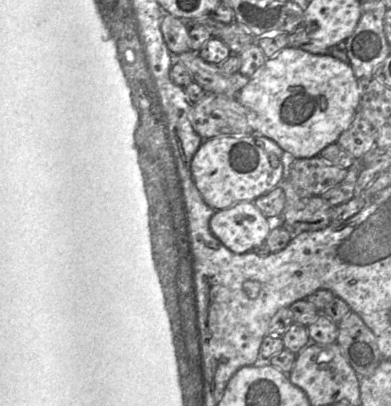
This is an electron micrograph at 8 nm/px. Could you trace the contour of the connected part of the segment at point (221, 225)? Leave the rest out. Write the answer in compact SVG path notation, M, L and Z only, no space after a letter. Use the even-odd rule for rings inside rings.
M242 201L228 209L216 210L210 219L210 228L230 251L244 254L266 241L272 220L253 202Z

